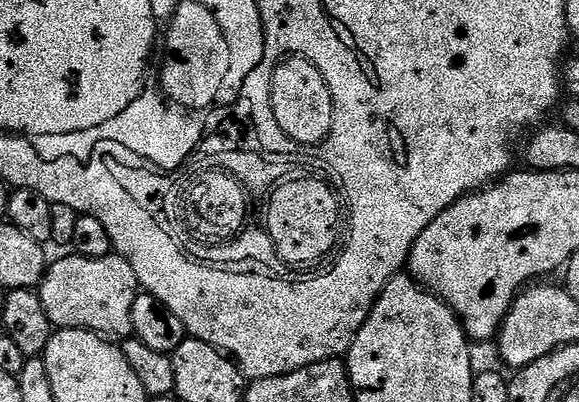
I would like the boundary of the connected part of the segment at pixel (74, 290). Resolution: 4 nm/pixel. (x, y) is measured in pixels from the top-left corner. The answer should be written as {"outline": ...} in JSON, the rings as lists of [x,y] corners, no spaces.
{"outline":[[[117,254],[104,258],[69,255],[47,267],[37,289],[51,324],[55,329],[87,328],[114,342],[133,337],[132,302],[136,302],[140,289],[130,263]]]}

